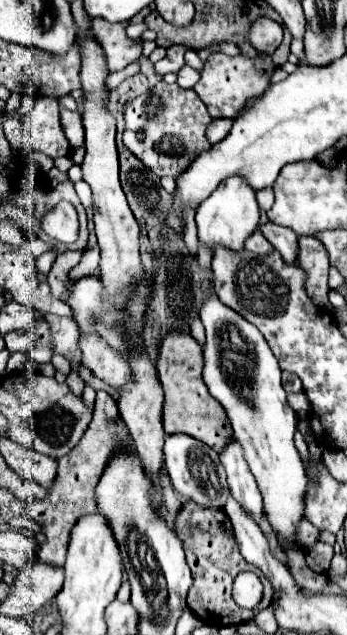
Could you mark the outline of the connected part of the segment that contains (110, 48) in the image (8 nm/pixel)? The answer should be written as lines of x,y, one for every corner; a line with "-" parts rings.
91,19
91,35
101,45
109,73
125,69
129,63
141,57
141,43
131,41
125,35
123,25
111,25
107,21

